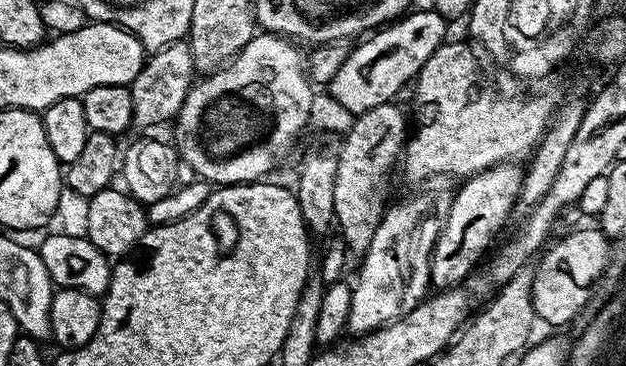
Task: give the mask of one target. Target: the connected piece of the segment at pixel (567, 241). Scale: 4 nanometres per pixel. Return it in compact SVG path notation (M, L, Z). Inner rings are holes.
M595 226L592 227L584 227L581 231L572 231L569 235L562 236L556 244L553 242L539 256L540 264L538 264L538 259L532 271L534 309L538 313L538 317L542 317L542 321L548 323L549 328L556 329L560 326L563 328L570 323L574 315L586 304L586 301L589 301L592 286L598 281L602 271L606 269L610 240L603 231Z

